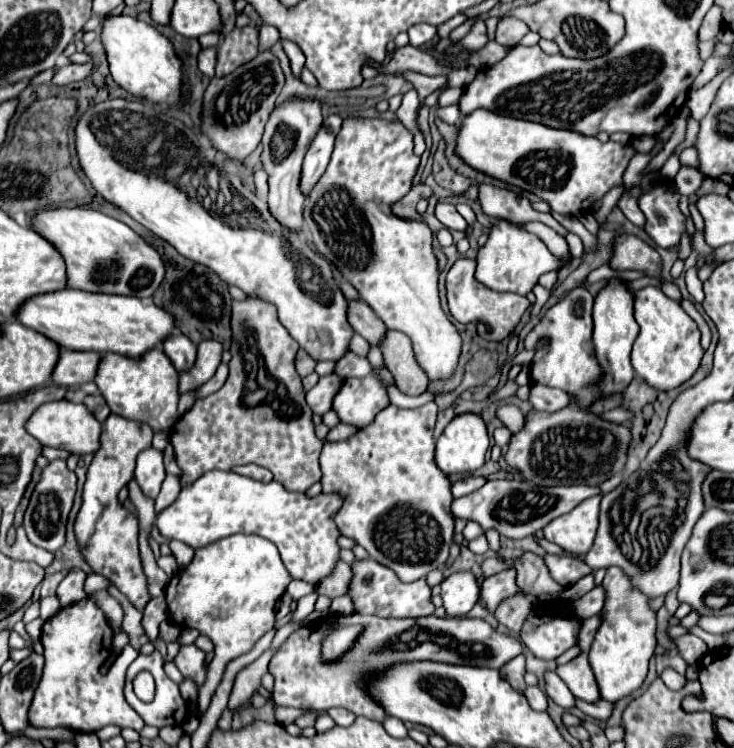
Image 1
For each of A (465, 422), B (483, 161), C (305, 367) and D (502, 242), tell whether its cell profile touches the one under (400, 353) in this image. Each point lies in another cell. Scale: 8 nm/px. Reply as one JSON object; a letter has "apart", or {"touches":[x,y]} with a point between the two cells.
{"A":"apart","B":"apart","C":"apart","D":"apart"}

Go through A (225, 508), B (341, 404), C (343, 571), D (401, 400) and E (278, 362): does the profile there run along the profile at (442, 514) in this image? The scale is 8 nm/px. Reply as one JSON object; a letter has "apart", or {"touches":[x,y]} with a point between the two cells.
{"A":{"touches":[337,510]},"B":{"touches":[375,417]},"C":"apart","D":{"touches":[411,408]},"E":{"touches":[318,462]}}

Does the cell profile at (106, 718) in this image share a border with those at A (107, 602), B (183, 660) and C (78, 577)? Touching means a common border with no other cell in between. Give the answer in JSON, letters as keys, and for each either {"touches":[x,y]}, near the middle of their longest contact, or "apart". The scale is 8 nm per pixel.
{"A":{"touches":[103,611]},"B":"apart","C":{"touches":[75,602]}}

